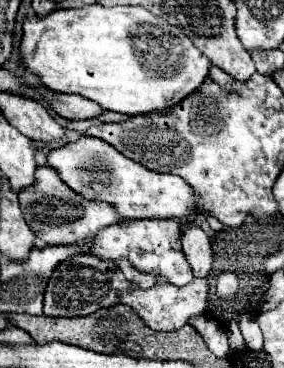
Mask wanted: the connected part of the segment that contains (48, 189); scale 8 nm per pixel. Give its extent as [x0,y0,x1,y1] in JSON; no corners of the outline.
[19,166,123,244]

